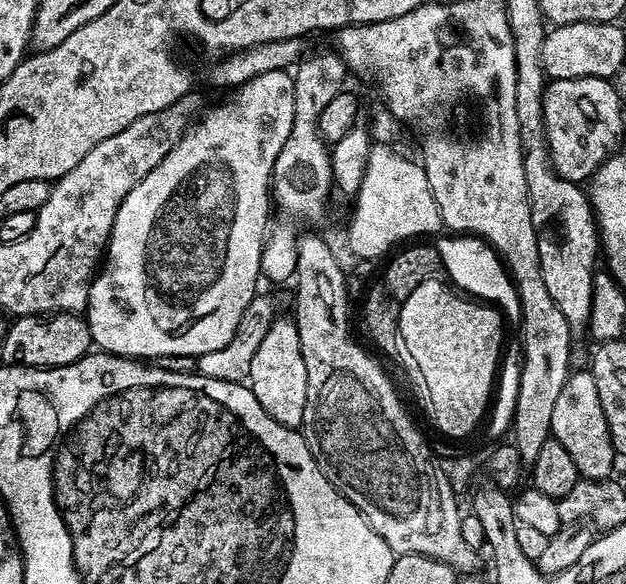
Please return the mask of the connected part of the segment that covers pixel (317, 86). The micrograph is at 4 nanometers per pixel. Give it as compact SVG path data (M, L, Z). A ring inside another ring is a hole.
M322 50L319 54L307 53L293 71L294 119L292 132L276 156L272 175L272 198L286 214L294 218L318 218L326 206L326 197L332 194L333 178L330 172L330 150L318 134L320 112L344 88L342 82L348 71L337 53ZM306 58L306 59L305 59ZM298 70L298 71L297 71Z

